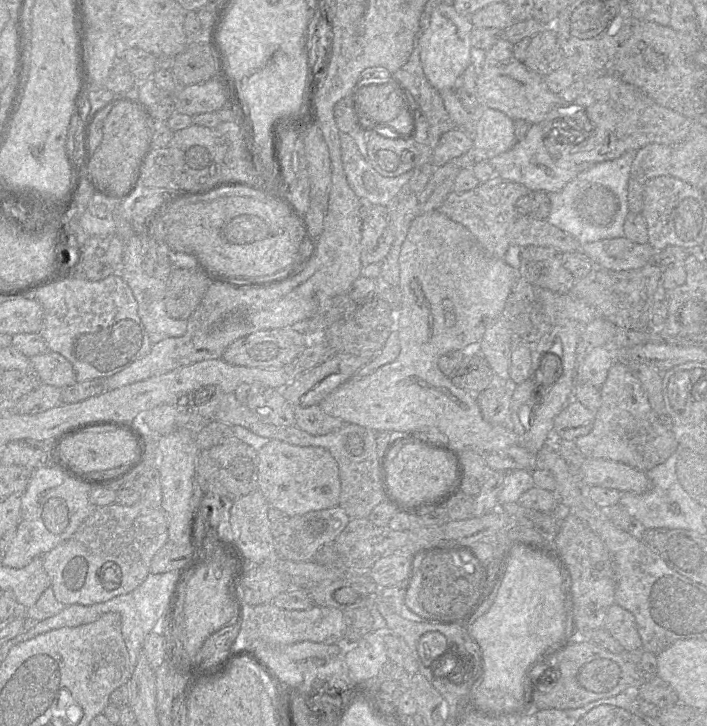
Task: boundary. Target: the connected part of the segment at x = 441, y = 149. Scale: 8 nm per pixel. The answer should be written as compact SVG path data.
M461 128L444 133L432 150L434 168L442 167L452 159L466 154L473 146L471 134Z

